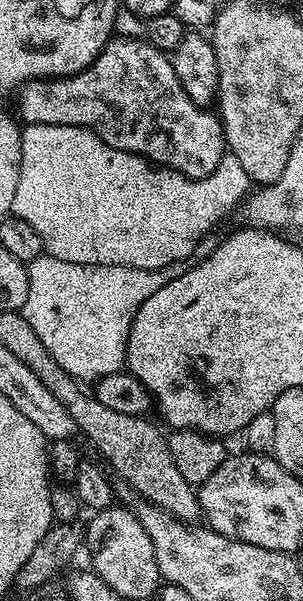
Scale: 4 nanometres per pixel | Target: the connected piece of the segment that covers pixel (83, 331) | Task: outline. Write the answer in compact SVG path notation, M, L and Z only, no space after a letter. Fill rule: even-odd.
M42 255L28 264L30 294L26 294L24 316L44 316L44 336L52 340L43 340L42 346L56 344L50 354L60 352L60 365L81 382L95 382L106 374L114 374L125 367L128 354L128 335L134 322L134 314L154 290L162 290L166 282L181 276L185 270L185 261L179 260L158 270L138 270L130 266L110 266L109 264L79 264L62 262L62 258Z

